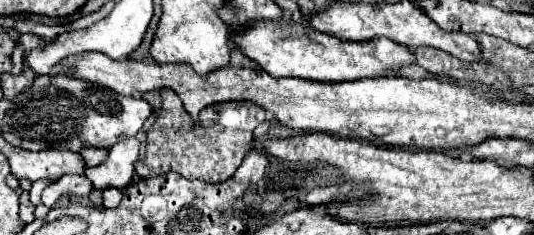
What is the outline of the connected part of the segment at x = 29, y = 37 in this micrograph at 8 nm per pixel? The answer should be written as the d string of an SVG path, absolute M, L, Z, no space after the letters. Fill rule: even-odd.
M21 34L21 38L19 38L19 42L17 44L21 44L23 46L23 59L29 56L29 52L31 50L37 50L37 48L47 48L47 40L45 38L41 38L41 36L37 36L37 34Z

